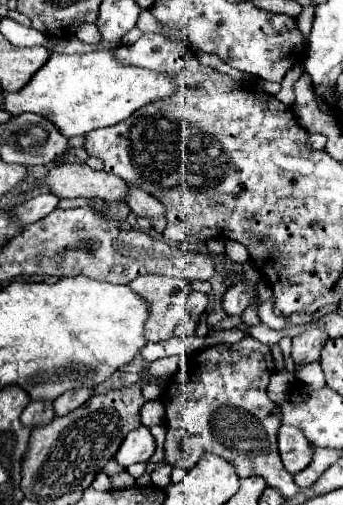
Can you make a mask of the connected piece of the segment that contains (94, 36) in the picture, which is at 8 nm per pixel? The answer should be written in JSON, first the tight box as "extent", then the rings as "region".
{"extent":[77,24,101,44],"region":[[[89,24],[89,26],[81,26],[81,30],[77,30],[77,38],[87,44],[97,44],[101,40],[101,34],[95,24]]]}

